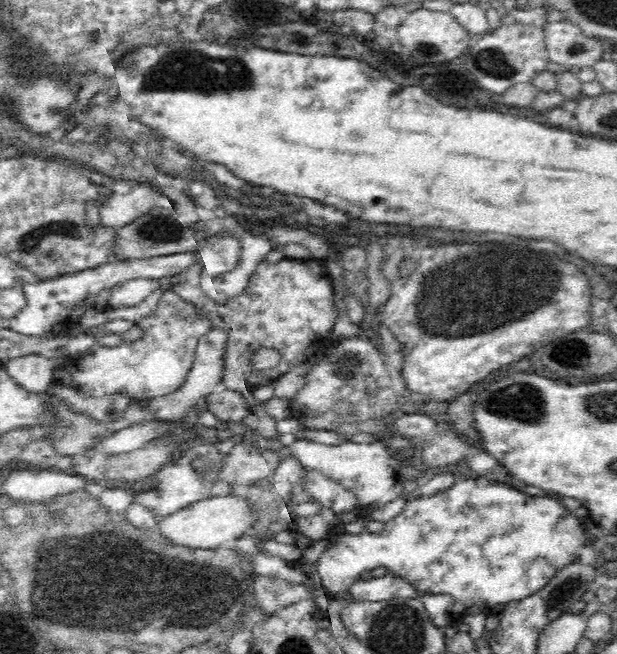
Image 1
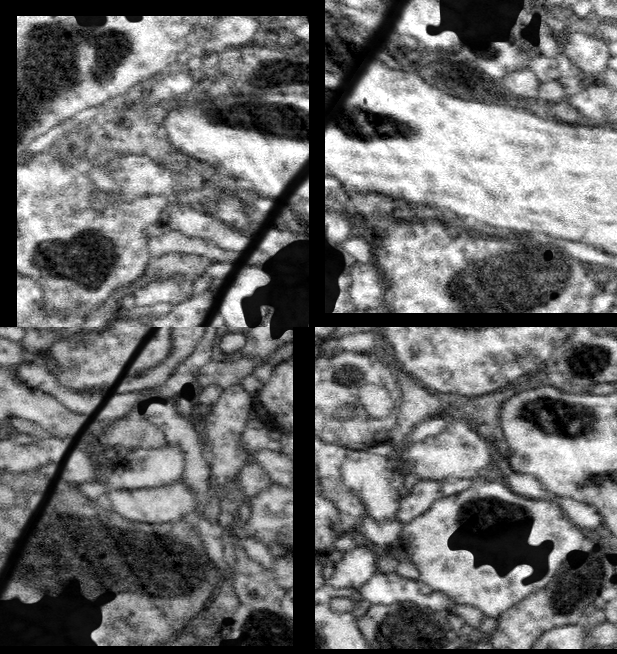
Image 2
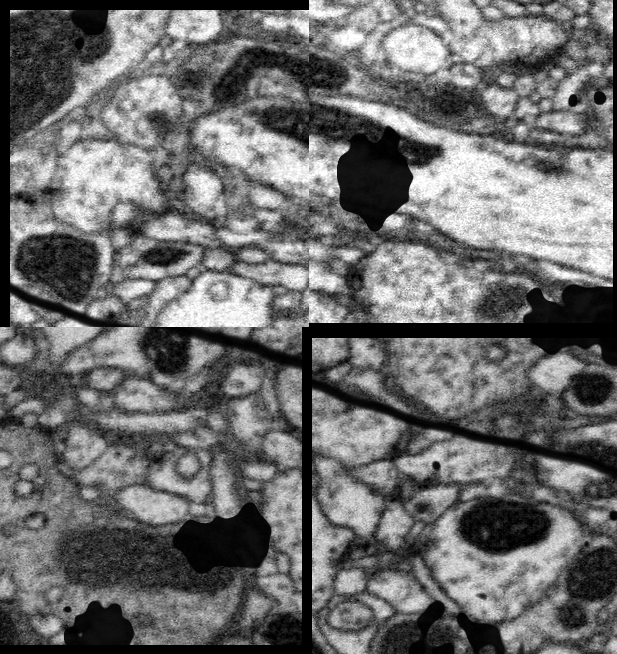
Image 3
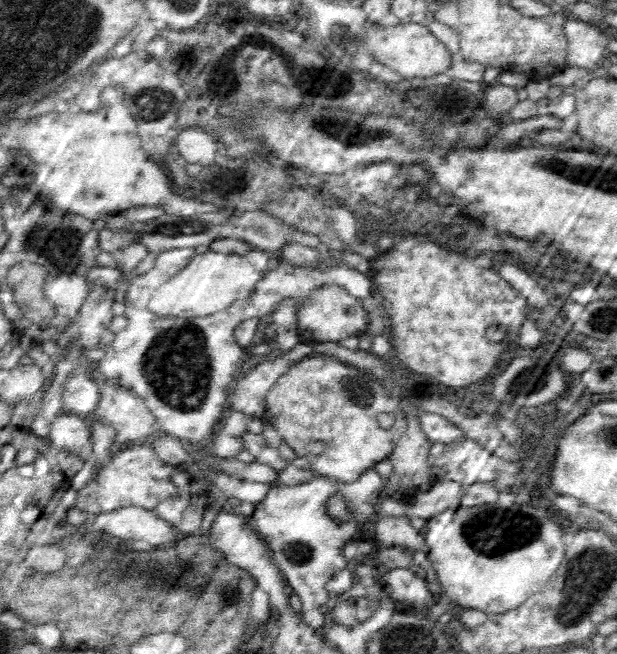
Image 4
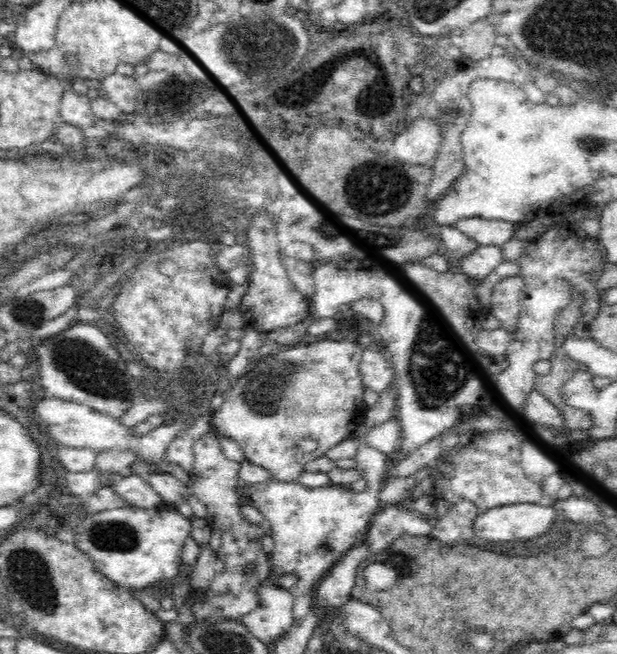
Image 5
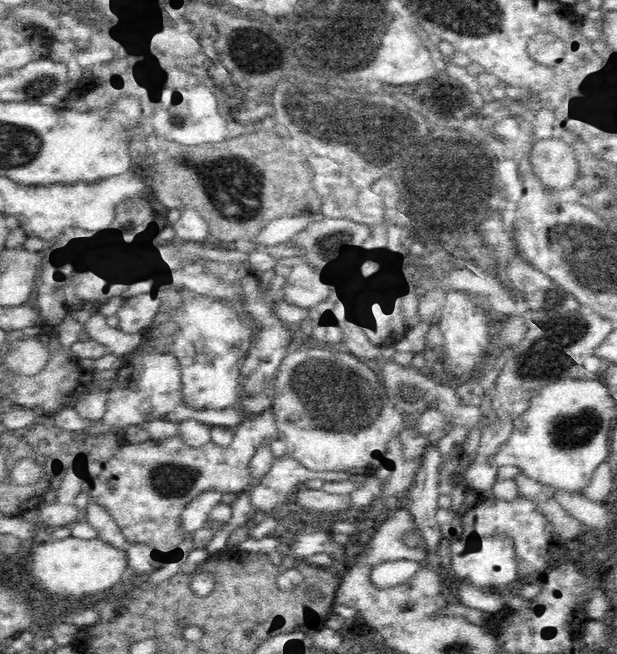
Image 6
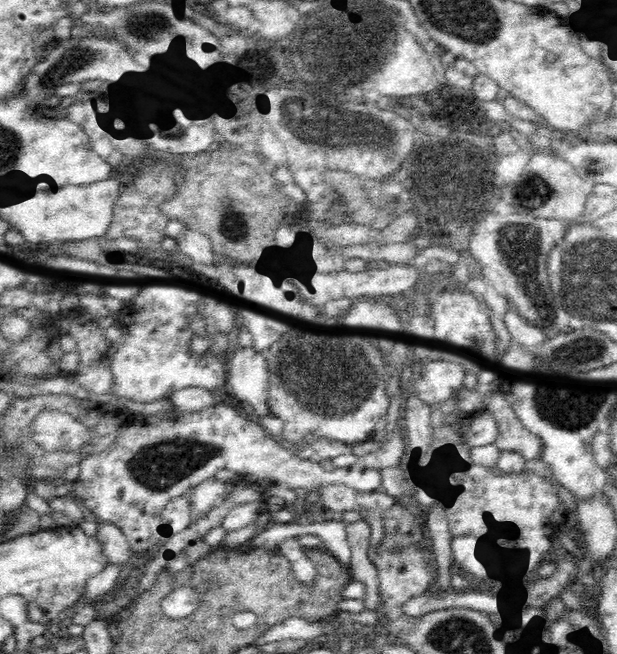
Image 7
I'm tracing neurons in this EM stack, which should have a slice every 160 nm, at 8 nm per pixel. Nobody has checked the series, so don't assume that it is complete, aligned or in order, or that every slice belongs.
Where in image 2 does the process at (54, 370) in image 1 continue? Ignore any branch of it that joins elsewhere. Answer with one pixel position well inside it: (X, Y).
(0, 352)

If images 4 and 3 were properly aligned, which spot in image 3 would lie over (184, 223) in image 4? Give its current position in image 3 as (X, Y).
(188, 245)

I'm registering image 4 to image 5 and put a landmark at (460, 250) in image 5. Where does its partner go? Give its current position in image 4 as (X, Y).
(143, 236)

